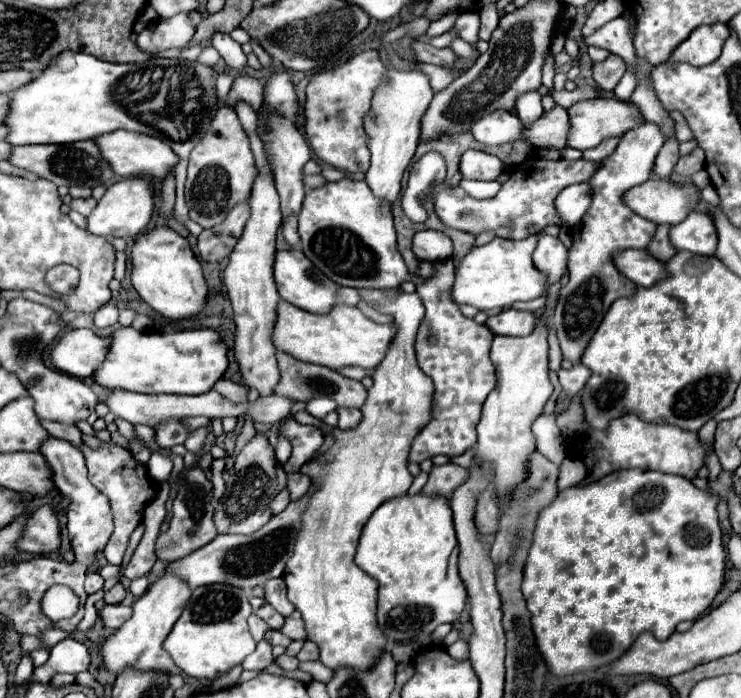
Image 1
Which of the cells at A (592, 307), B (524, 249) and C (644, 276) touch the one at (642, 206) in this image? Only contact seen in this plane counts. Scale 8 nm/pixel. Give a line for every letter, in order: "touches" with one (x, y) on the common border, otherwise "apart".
A: touches (632, 208)
B: apart
C: apart

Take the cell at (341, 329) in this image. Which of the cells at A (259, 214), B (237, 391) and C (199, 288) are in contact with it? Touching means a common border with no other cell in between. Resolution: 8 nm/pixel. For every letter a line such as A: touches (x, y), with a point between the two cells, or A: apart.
A: touches (274, 326)
B: apart
C: apart

